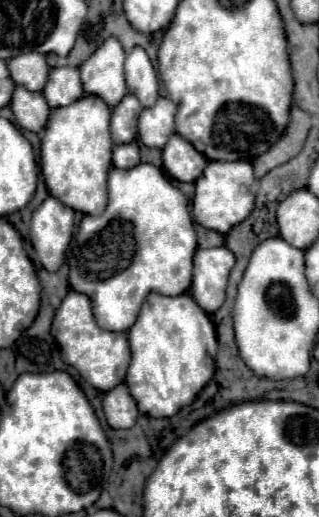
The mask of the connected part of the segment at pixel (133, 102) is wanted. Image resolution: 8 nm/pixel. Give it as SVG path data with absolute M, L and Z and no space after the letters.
M126 95L112 111L112 141L114 145L132 143L136 139L136 123L142 111L140 101L134 95Z

